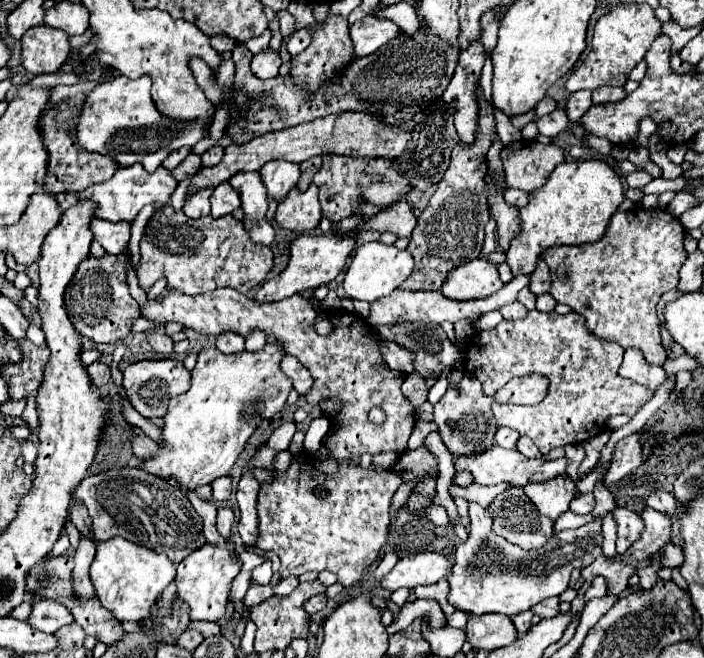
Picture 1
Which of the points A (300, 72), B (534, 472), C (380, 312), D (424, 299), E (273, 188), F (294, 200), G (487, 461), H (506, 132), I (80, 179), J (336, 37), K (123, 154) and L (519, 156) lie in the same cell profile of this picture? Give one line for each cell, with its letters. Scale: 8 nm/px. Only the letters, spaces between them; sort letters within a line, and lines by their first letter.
A J
B G
C D
E
F
H
I
K
L

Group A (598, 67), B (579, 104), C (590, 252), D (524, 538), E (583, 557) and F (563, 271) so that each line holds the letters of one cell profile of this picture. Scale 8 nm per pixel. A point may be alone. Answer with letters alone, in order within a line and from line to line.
A
B
C F
D
E

